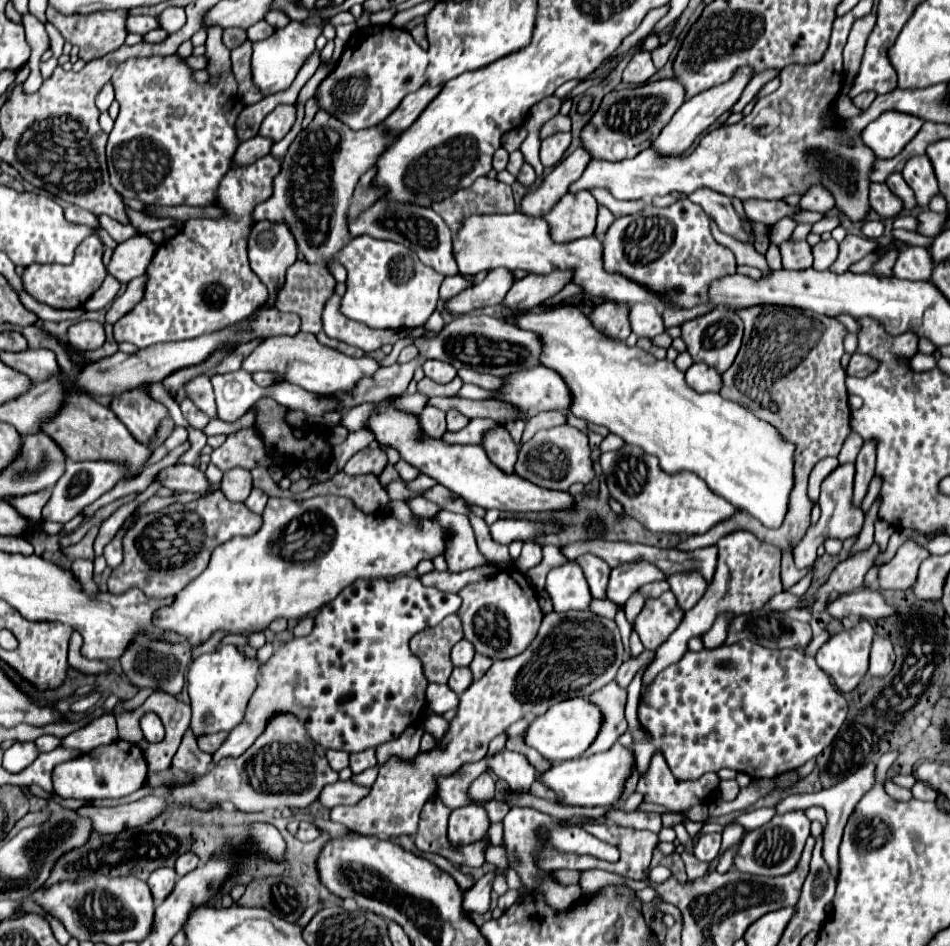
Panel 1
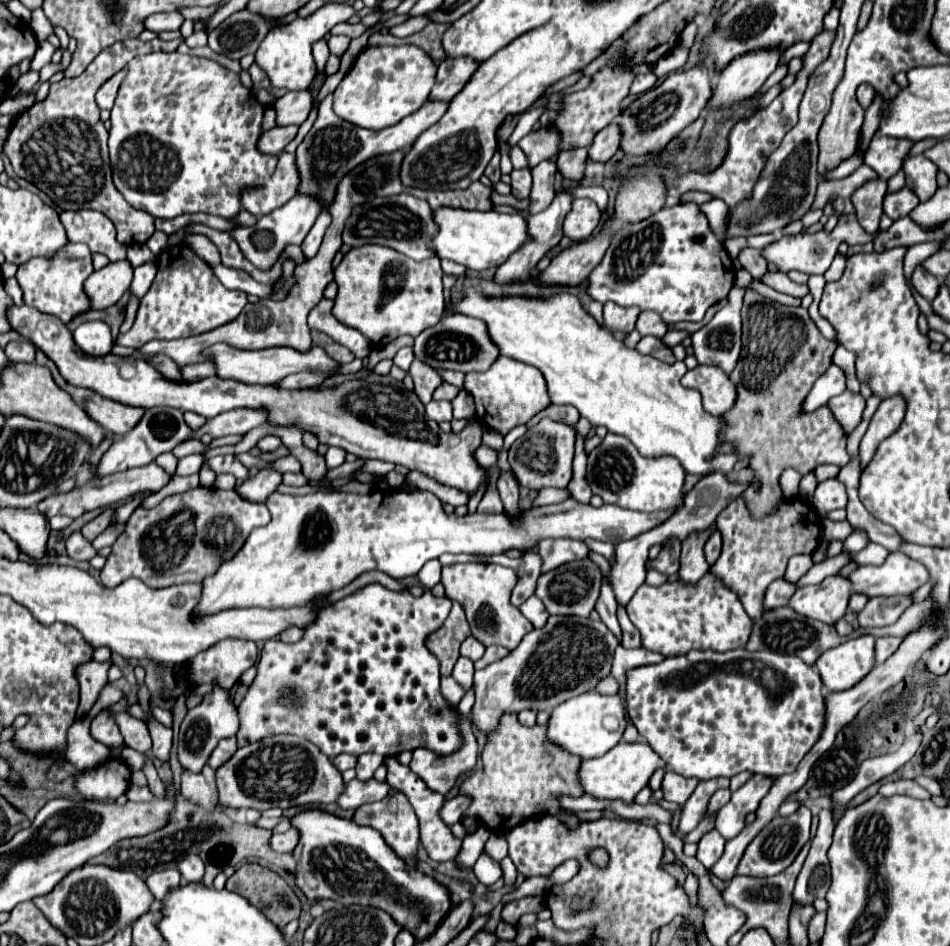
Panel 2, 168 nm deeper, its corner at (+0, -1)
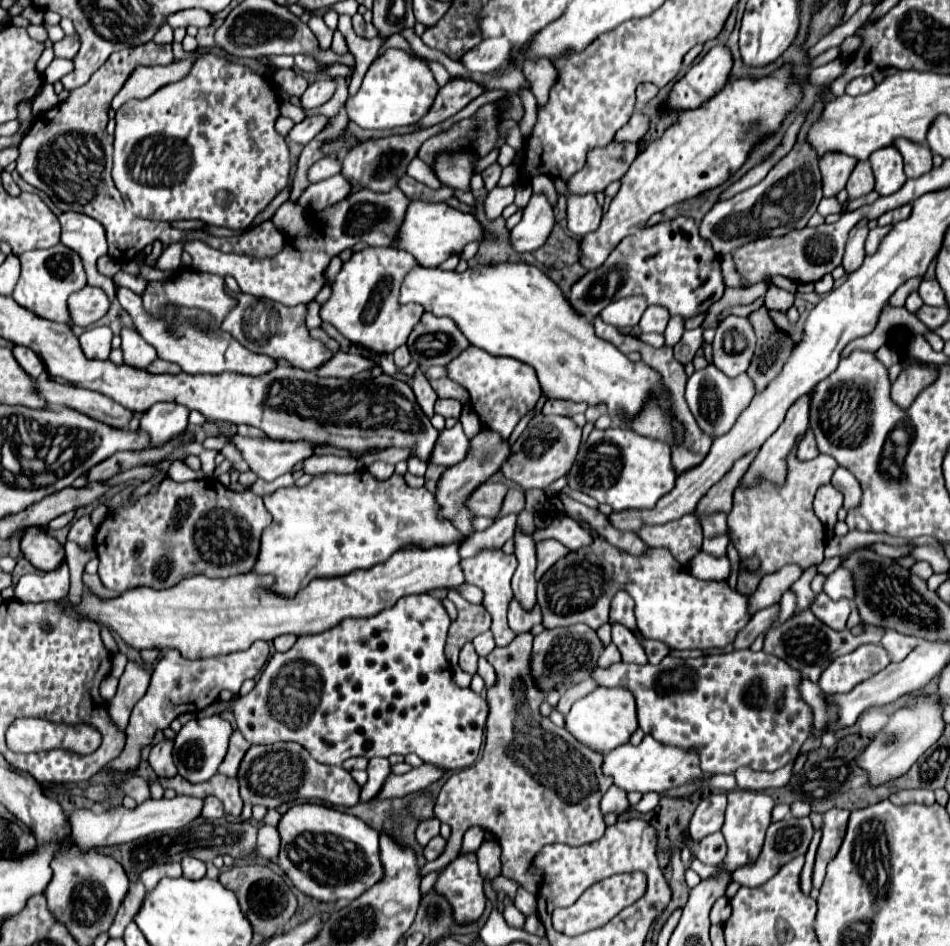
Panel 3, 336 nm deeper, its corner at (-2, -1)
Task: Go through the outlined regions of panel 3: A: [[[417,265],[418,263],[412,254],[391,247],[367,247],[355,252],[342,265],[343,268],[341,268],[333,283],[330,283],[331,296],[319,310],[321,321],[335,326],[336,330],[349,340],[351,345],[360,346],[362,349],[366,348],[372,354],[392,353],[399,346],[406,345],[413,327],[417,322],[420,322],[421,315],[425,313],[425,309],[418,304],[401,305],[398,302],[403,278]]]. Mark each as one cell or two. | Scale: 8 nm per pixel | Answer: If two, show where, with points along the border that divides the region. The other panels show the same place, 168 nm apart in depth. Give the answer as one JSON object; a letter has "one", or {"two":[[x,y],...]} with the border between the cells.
{"A":"one"}

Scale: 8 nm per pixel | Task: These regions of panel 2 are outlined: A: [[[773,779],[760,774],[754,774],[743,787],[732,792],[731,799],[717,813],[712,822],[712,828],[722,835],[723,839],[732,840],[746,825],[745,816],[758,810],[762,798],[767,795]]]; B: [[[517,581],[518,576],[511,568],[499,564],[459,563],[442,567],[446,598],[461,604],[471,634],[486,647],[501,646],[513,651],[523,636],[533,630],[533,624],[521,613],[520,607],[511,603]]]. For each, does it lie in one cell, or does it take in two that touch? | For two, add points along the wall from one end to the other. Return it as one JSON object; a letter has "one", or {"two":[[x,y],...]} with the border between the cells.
{"A":"one","B":"one"}

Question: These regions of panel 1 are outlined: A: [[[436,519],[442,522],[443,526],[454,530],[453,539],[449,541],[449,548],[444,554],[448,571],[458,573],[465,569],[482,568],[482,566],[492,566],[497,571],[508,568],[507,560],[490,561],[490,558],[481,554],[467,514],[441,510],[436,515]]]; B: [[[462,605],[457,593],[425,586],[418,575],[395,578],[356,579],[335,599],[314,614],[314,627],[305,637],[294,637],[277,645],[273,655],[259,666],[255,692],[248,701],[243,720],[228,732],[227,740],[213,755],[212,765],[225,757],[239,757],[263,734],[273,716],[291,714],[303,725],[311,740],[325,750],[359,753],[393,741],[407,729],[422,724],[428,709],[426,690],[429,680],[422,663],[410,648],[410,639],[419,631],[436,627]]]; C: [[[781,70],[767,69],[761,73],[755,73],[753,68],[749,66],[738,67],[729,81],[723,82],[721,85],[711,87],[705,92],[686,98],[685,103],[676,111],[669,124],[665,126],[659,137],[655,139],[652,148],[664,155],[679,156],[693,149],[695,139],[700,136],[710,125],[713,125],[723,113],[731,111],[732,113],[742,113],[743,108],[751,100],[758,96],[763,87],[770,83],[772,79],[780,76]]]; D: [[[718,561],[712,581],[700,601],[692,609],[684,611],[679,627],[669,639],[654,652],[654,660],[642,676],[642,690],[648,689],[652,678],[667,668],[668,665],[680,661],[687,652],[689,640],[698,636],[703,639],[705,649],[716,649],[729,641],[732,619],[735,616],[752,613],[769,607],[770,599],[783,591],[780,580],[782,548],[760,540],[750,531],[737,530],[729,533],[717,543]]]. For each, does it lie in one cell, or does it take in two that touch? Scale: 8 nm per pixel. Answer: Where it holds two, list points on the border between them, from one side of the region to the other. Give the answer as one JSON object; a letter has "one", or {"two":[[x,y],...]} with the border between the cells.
{"A":"one","B":"one","C":{"two":[[756,74],[742,90],[740,97],[730,110]]},"D":{"two":[[735,615],[730,611],[721,612],[714,619],[711,626],[700,635]]}}

